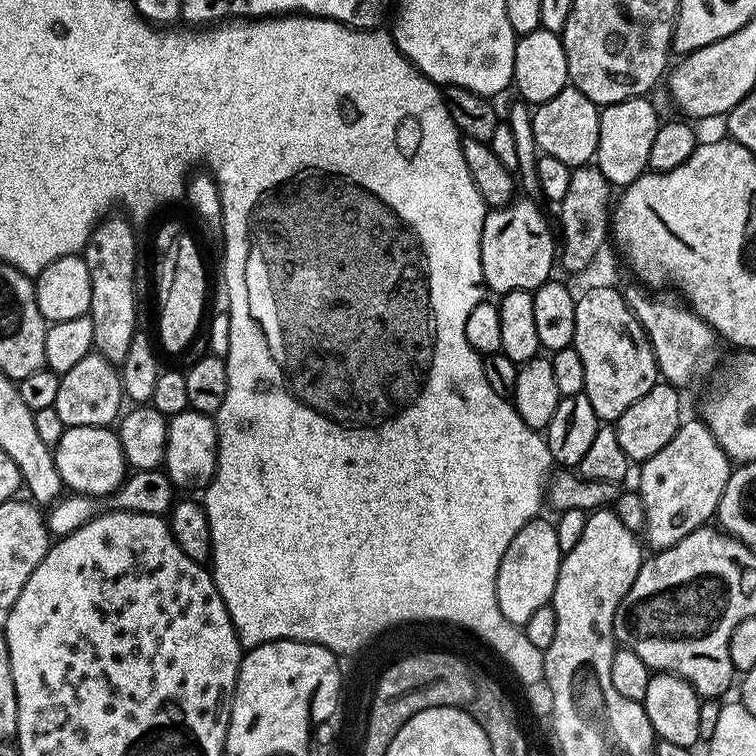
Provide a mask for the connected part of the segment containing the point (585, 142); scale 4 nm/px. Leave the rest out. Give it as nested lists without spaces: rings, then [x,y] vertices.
[[[574,87],[562,89],[544,104],[535,105],[532,113],[534,142],[543,155],[566,162],[568,168],[583,168],[598,150],[600,108],[582,90]]]

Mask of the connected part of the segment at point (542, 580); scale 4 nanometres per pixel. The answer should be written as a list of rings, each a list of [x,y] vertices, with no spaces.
[[[537,518],[526,522],[510,546],[506,546],[506,554],[502,554],[502,562],[498,566],[496,579],[496,597],[498,610],[511,624],[523,626],[534,614],[534,610],[542,610],[542,606],[550,603],[554,594],[554,582],[558,582],[560,557],[562,555],[558,546],[556,525],[551,519]]]

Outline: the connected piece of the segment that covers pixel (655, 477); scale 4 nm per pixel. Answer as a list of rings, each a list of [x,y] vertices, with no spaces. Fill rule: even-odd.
[[[700,418],[685,419],[674,438],[670,438],[658,454],[643,461],[639,468],[638,491],[644,507],[642,536],[656,550],[674,546],[686,538],[686,534],[705,527],[715,517],[722,490],[726,490],[726,482],[734,471],[728,455]]]

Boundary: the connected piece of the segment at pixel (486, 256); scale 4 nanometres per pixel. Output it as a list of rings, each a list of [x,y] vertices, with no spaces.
[[[516,198],[511,204],[502,208],[491,209],[484,217],[482,238],[480,239],[480,257],[482,258],[482,274],[489,293],[503,294],[506,292],[532,292],[540,288],[553,275],[552,263],[558,260],[558,240],[554,228],[548,225],[542,209],[532,198]]]

